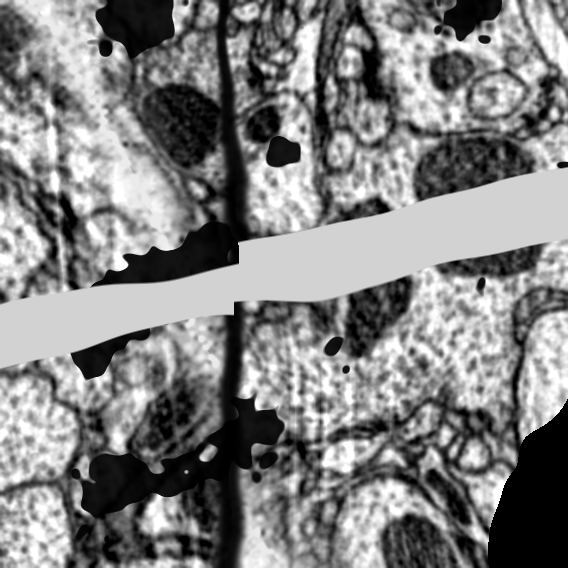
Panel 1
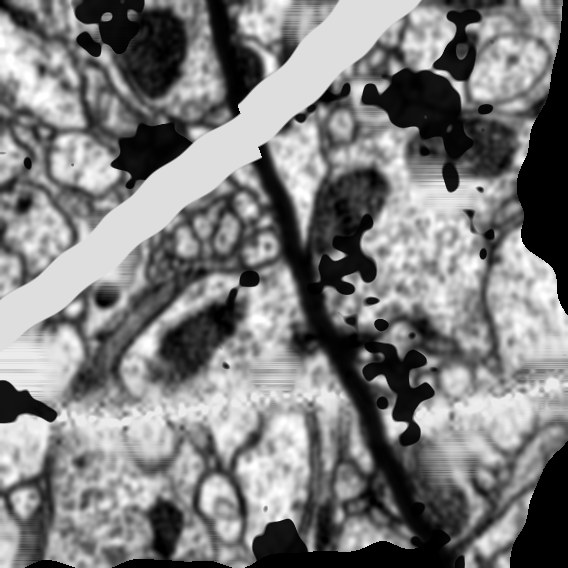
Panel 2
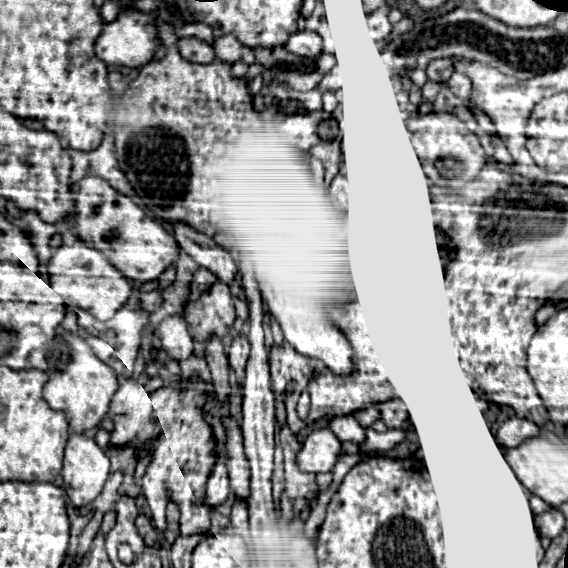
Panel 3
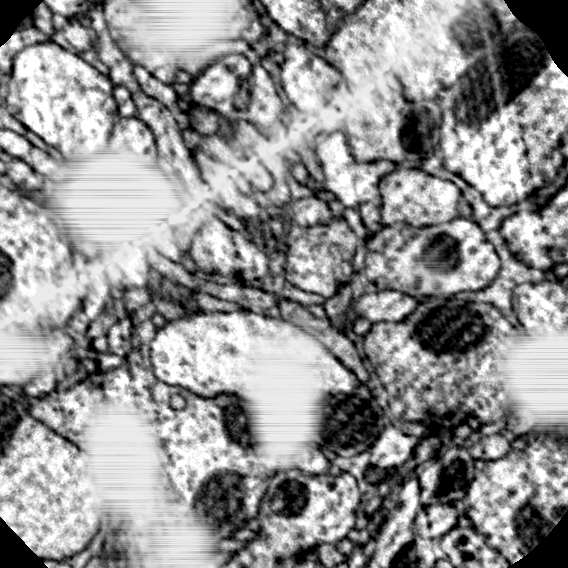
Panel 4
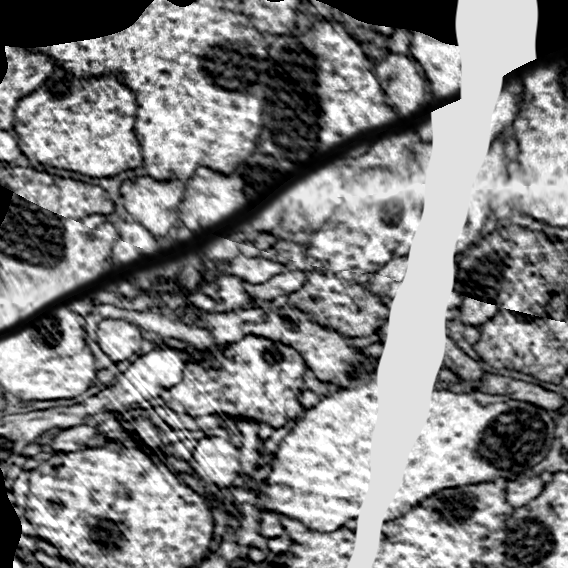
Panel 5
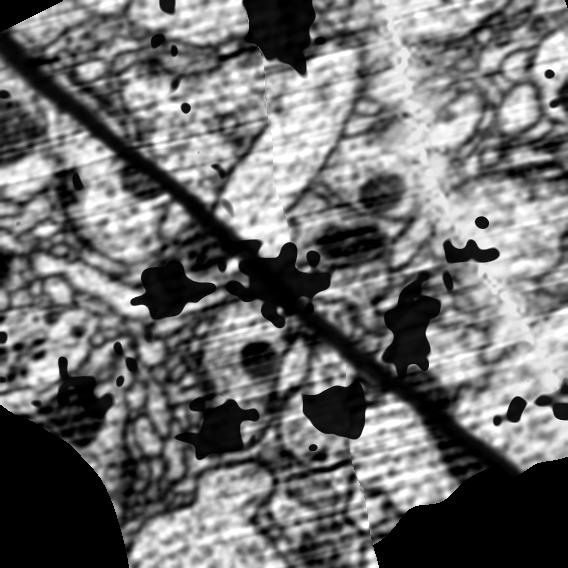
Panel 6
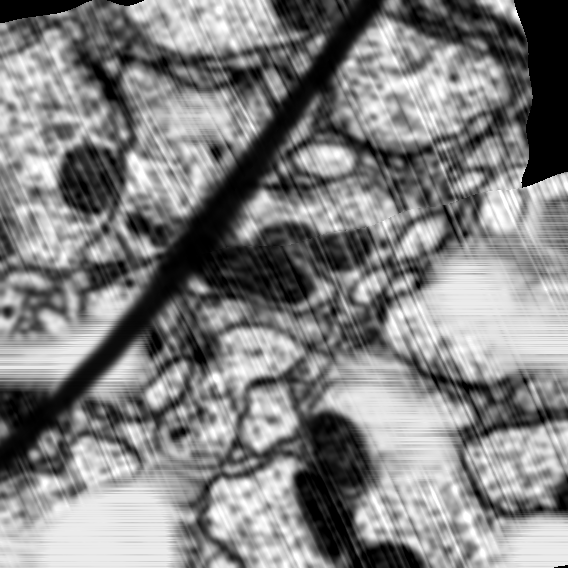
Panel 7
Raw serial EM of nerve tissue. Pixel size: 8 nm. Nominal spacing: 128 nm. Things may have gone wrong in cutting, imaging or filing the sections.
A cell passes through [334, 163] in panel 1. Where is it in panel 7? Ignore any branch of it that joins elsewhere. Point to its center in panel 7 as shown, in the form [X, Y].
[107, 249]

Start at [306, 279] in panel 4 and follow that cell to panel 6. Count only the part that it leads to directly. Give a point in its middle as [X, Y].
[361, 284]

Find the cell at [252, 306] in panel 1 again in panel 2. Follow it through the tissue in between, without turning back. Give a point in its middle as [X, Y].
[251, 176]

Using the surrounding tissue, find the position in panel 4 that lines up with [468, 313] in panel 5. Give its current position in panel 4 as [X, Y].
[381, 304]

